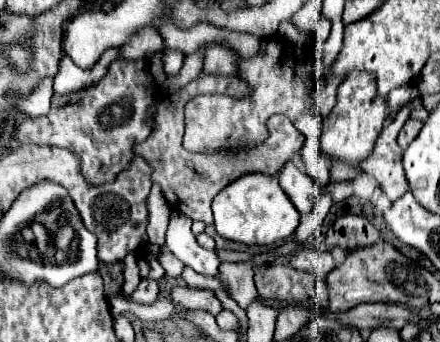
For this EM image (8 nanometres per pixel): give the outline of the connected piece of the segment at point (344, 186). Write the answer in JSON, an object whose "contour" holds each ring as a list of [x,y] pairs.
{"contour":[[[347,181],[345,183],[334,183],[332,185],[327,184],[321,191],[327,191],[331,195],[333,202],[339,203],[353,195],[353,185],[347,183]]]}

